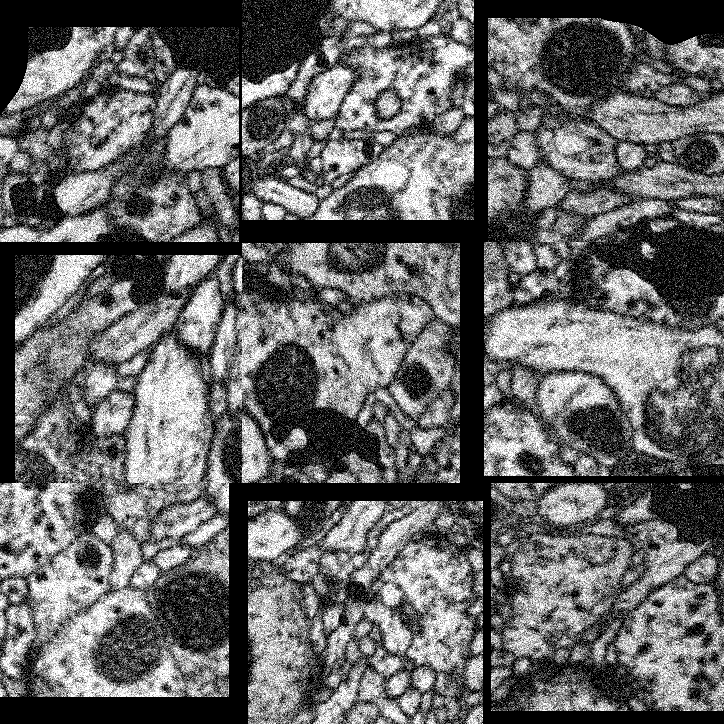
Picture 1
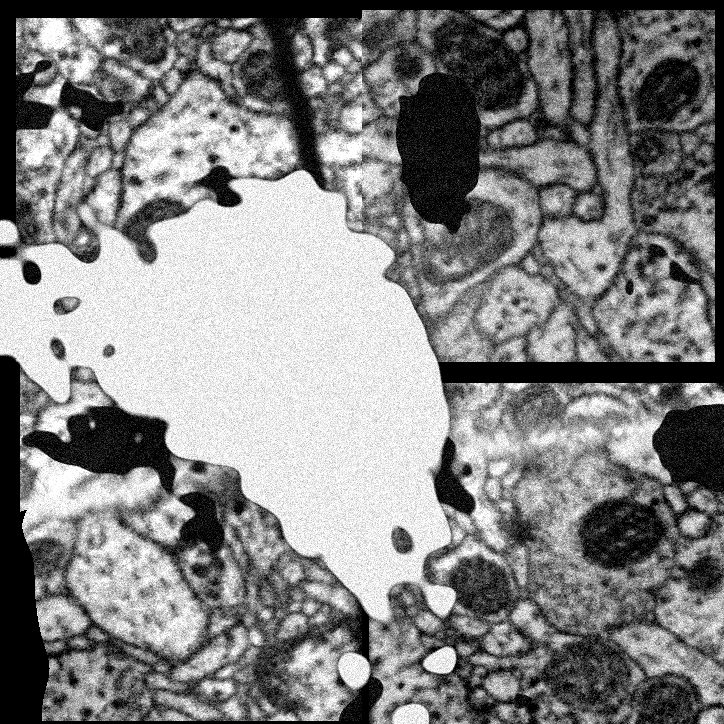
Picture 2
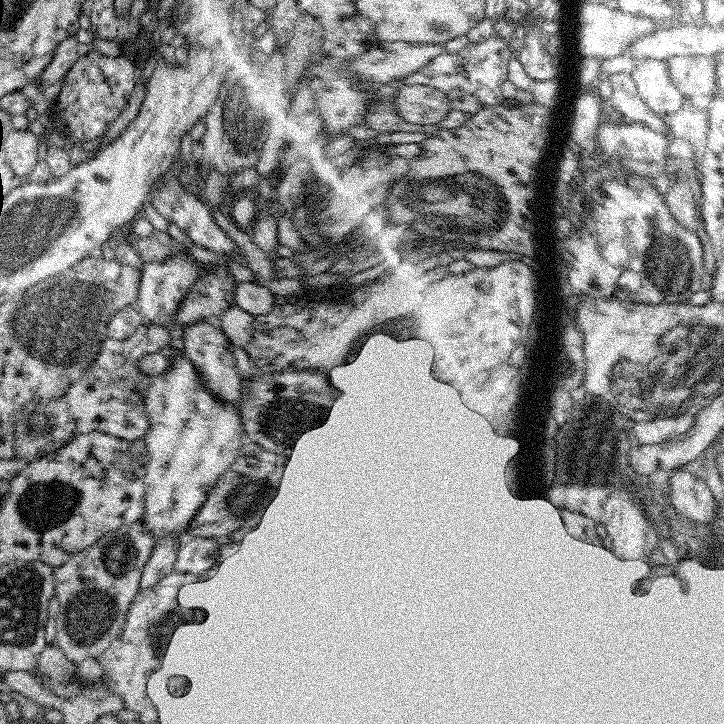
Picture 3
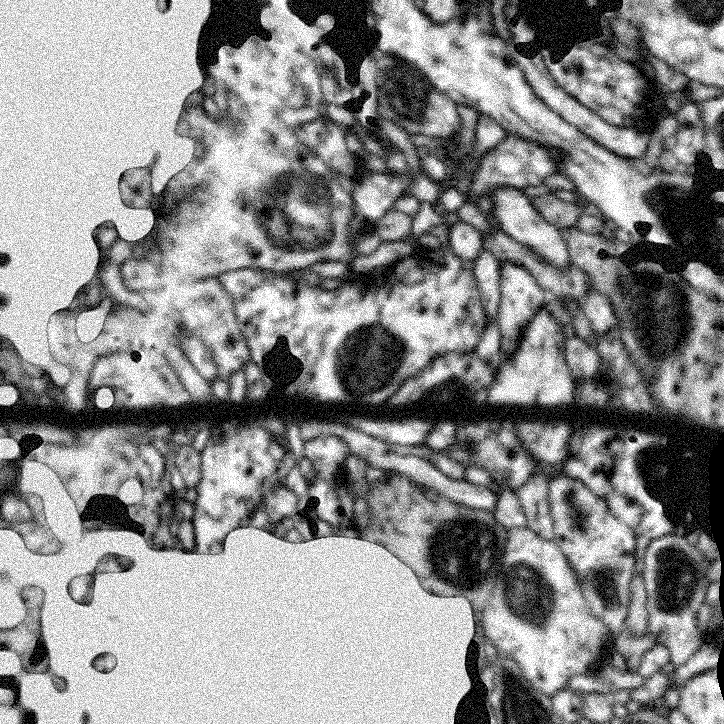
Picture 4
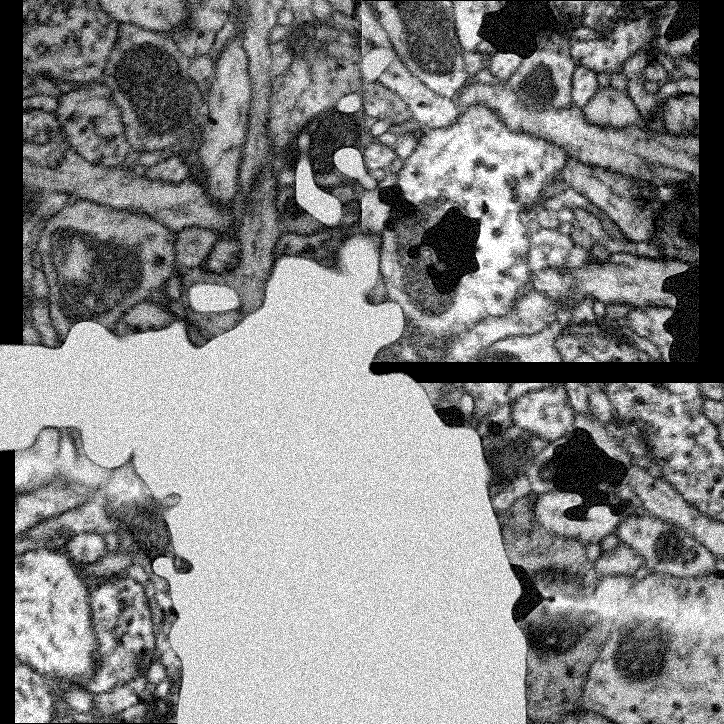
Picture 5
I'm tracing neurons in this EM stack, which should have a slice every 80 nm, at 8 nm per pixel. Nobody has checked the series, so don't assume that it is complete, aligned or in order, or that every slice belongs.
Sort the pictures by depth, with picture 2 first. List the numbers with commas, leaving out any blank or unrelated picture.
2, 5, 1, 4, 3

